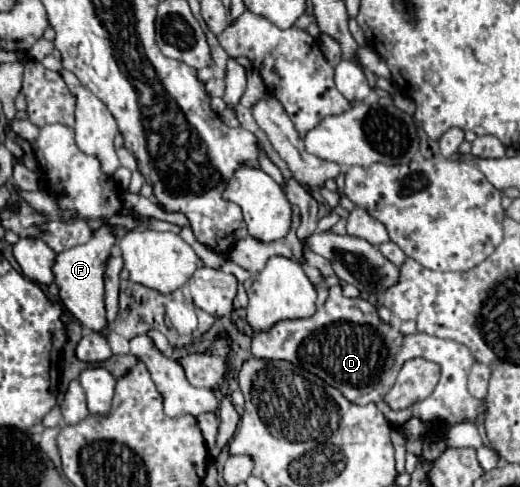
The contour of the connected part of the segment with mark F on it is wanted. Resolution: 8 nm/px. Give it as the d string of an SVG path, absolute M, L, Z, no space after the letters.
M105 225L93 233L93 237L87 241L87 245L79 245L79 247L59 253L55 267L53 267L55 283L59 287L59 299L61 299L63 307L75 319L79 319L79 323L83 327L87 327L103 337L109 335L105 305L103 305L103 271L105 271L107 259L111 255L113 243L115 243L115 235L111 233L111 227Z

